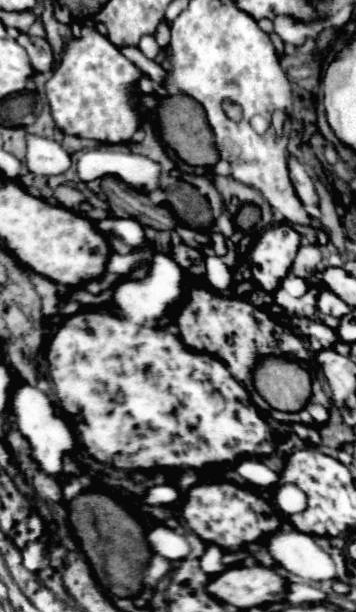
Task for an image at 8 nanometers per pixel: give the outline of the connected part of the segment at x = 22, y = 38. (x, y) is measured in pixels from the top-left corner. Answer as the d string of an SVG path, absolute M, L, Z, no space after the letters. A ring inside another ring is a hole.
M20 32L16 40L18 40L20 46L26 48L28 56L30 56L30 62L32 62L32 66L34 66L36 72L48 72L48 70L52 70L52 66L54 66L54 56L52 56L52 46L50 46L48 42L38 44L38 42L34 42L34 38L28 36L26 32Z

